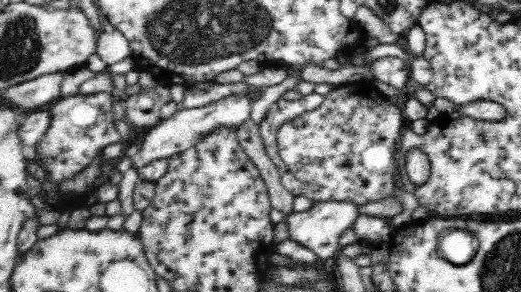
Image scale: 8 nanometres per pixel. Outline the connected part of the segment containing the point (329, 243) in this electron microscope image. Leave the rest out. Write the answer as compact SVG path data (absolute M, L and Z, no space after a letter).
M326 201L314 203L307 211L288 214L284 221L289 231L289 239L311 249L321 261L332 258L339 250L344 249L339 239L344 231L353 227L360 215L360 207L362 206L352 201Z

